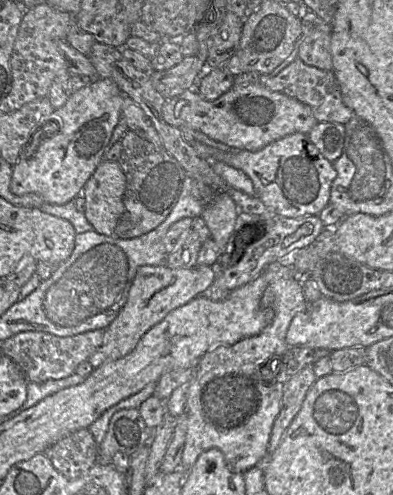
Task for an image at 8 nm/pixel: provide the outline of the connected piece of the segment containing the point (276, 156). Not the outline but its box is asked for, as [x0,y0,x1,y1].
[193,133,337,217]

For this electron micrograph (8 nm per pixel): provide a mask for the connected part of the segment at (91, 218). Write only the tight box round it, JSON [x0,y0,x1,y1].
[83,160,126,236]

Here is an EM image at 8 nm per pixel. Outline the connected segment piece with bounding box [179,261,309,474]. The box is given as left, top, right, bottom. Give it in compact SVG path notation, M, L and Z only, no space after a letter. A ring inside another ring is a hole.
M279 261L267 265L263 271L267 286L263 293L262 304L274 312L273 320L258 335L244 338L233 345L220 345L205 352L195 367L194 375L186 385L187 432L182 461L179 469L185 473L192 468L199 455L211 448L219 449L225 458L228 469L243 474L268 457L268 443L271 430L277 418L283 389L291 377L284 371L282 357L290 347L286 343L286 333L293 317L308 309L309 303L303 294L301 281L291 267Z

